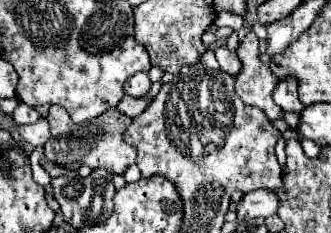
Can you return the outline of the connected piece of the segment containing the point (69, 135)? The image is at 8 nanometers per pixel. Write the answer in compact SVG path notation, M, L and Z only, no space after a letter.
M54 104L50 106L46 120L50 124L52 134L44 146L44 156L56 166L62 166L66 170L78 170L82 164L86 164L90 168L106 168L112 174L124 174L126 168L136 160L136 148L124 142L124 130L128 122L132 122L132 118L120 114L118 108L106 110L98 118L88 120L84 124L76 124L70 120L68 112L62 106Z

